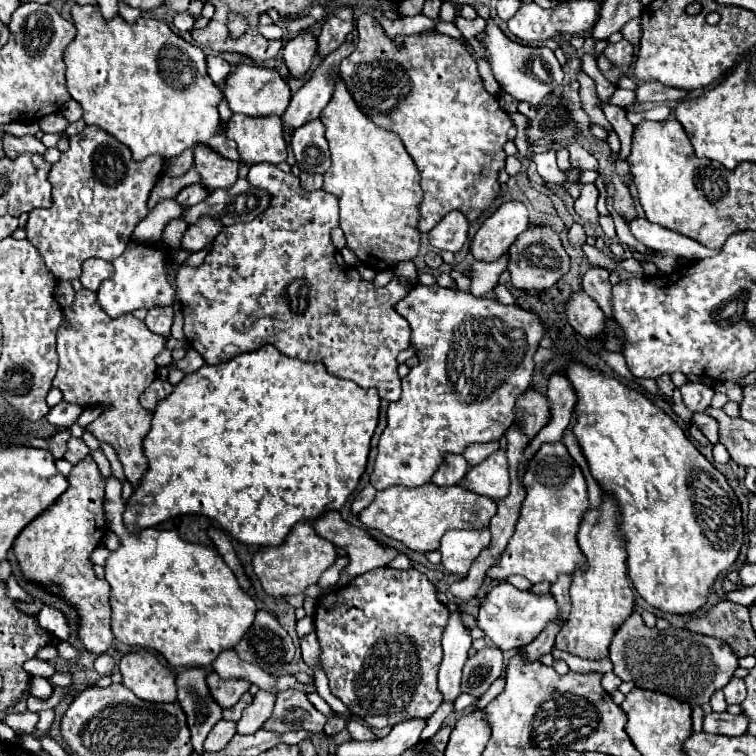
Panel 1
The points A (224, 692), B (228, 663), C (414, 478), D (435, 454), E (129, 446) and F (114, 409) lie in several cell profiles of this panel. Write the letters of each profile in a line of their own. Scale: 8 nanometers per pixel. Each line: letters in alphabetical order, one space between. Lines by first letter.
A
B
C D
E F

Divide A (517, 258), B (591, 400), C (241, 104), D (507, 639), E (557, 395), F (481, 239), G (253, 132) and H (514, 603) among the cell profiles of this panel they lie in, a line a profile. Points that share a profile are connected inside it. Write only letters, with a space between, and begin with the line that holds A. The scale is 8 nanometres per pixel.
A
B
C
D H
E
F
G

